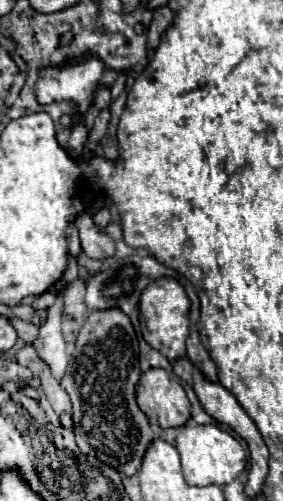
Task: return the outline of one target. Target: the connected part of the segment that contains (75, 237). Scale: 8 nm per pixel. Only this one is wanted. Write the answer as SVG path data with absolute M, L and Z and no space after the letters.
M73 224L67 228L67 242L69 242L69 254L77 258L81 252L81 245L78 230Z

